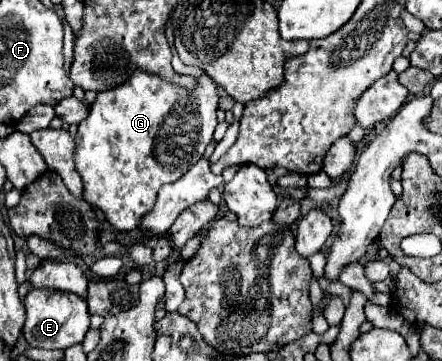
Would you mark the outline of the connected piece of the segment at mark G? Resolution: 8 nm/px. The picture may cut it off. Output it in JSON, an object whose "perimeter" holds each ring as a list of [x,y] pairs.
{"perimeter":[[[135,72],[125,84],[121,84],[119,88],[113,88],[109,92],[101,92],[97,94],[97,100],[91,104],[91,110],[89,110],[89,116],[79,124],[79,130],[77,130],[77,136],[75,136],[75,170],[79,172],[81,176],[81,182],[83,182],[83,200],[89,202],[91,206],[97,206],[107,222],[115,228],[115,230],[121,230],[121,232],[127,232],[127,230],[133,230],[141,224],[141,218],[145,216],[145,212],[149,212],[155,202],[157,202],[157,192],[159,188],[165,184],[165,182],[175,182],[179,180],[193,164],[197,164],[197,160],[201,160],[203,152],[205,152],[205,146],[213,140],[213,132],[215,132],[215,126],[217,126],[217,110],[219,106],[219,96],[217,96],[217,84],[209,78],[209,76],[201,76],[199,78],[199,86],[193,90],[193,92],[187,92],[185,88],[179,88],[179,86],[173,86],[165,80],[161,80],[159,76],[153,76],[153,74],[147,74],[147,72]]]}

